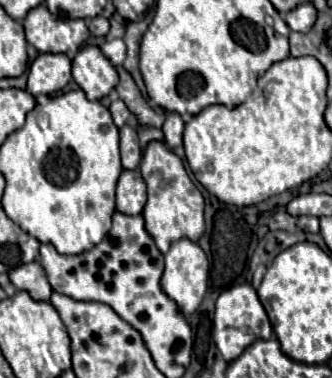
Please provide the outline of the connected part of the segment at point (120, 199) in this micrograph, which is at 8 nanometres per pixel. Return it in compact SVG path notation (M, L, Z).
M139 169L123 171L117 183L117 211L125 215L141 215L145 203L147 191Z

